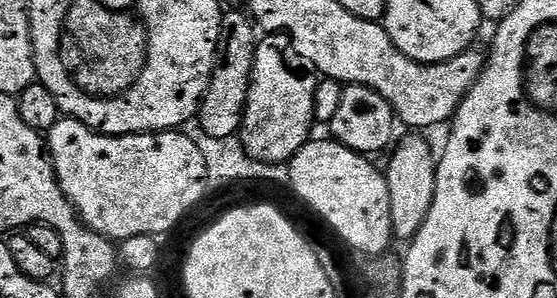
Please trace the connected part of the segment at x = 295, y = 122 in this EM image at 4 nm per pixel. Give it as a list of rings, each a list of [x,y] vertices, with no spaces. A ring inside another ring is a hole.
[[[266,34],[255,45],[254,67],[250,77],[250,91],[246,101],[246,111],[242,117],[242,129],[240,137],[243,148],[255,162],[267,164],[267,162],[289,163],[290,159],[304,148],[306,142],[311,141],[310,129],[316,126],[314,120],[314,97],[320,81],[320,75],[313,66],[296,52],[292,40],[286,34]]]

